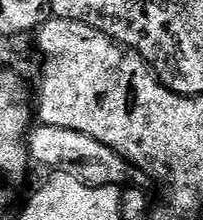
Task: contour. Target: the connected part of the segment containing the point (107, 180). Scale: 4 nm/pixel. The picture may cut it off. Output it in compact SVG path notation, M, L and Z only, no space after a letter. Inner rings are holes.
M41 124L28 133L27 147L34 165L42 164L53 172L65 172L69 176L79 178L84 184L125 186L132 181L129 179L135 176L133 165L124 160L115 150L111 150L111 146L103 146L103 142L87 134L79 134L79 130L67 130Z

